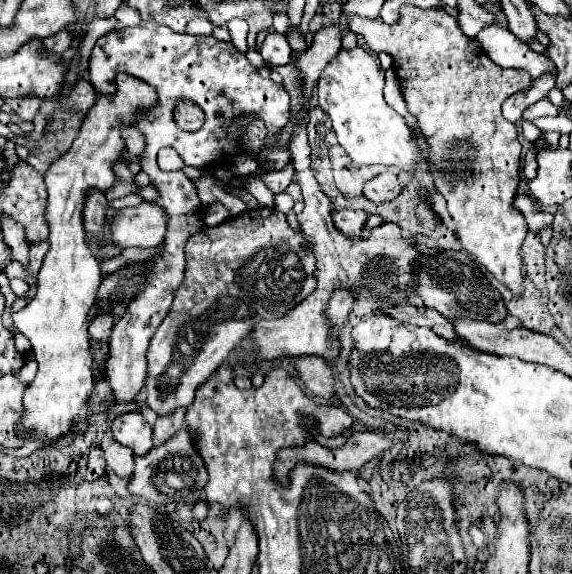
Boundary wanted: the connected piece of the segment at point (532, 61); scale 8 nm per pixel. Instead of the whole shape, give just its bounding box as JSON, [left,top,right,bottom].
[478,27,554,77]

